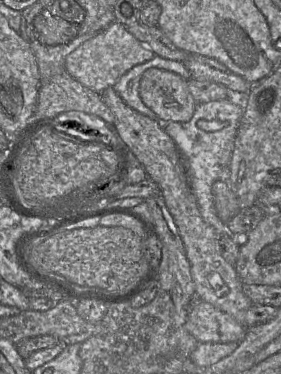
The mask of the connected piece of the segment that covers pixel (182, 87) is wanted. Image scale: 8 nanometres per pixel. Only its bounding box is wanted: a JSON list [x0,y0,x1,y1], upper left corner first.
[139,67,197,122]

